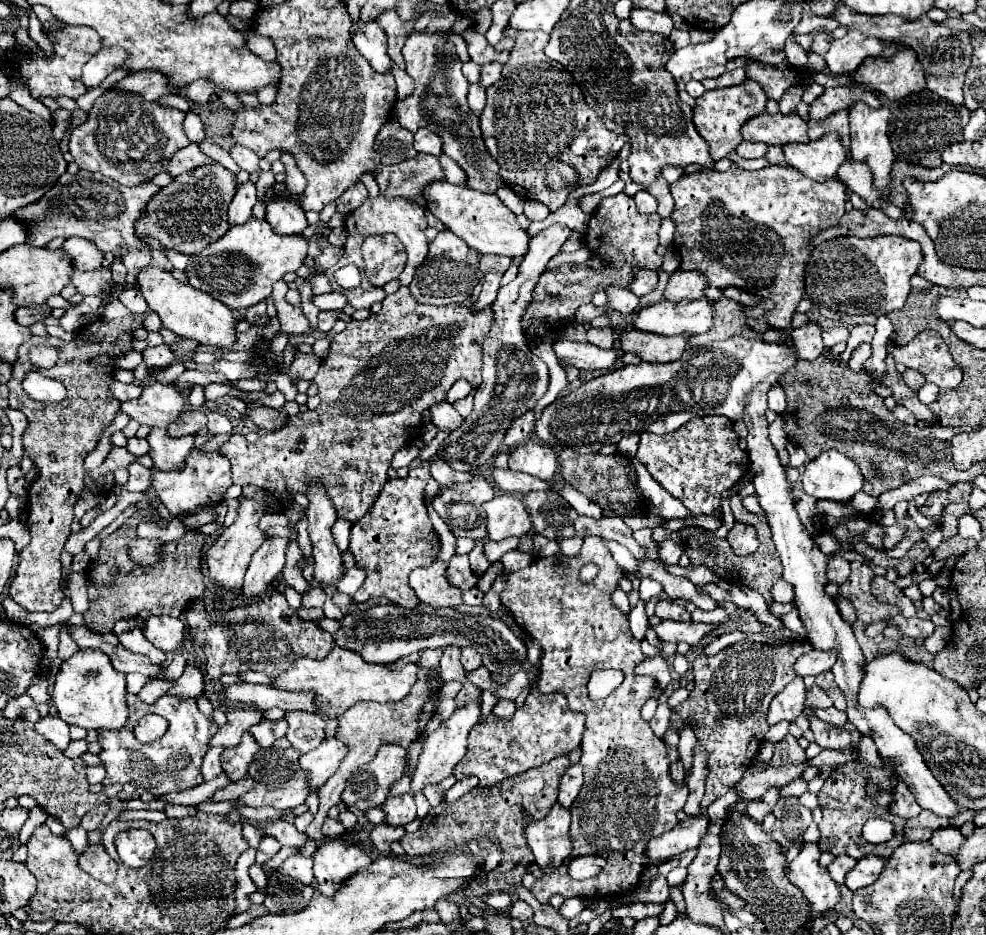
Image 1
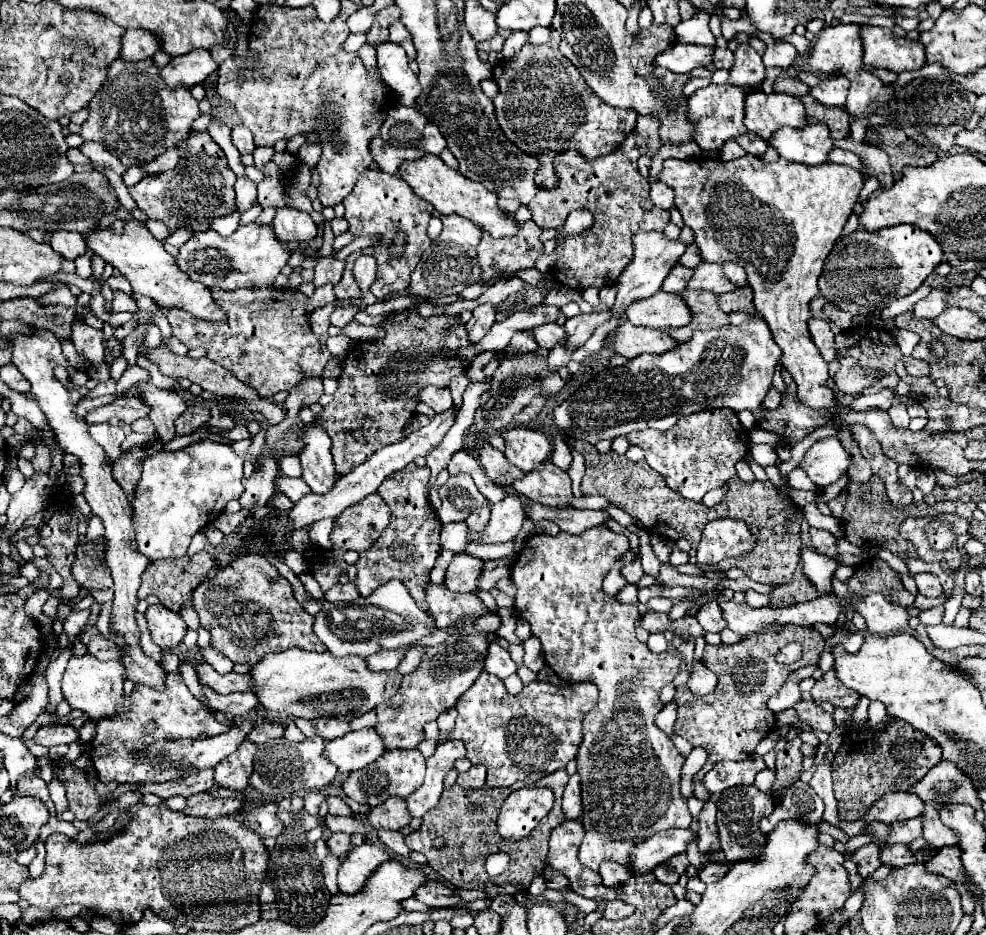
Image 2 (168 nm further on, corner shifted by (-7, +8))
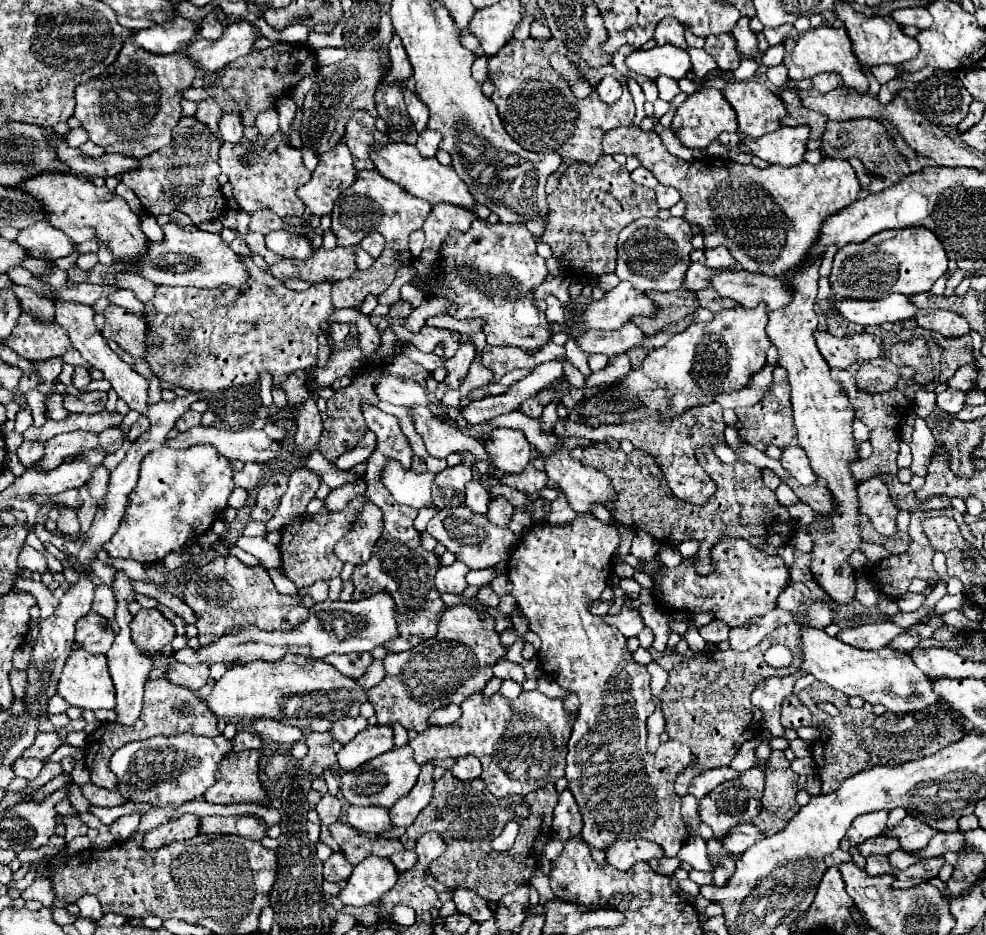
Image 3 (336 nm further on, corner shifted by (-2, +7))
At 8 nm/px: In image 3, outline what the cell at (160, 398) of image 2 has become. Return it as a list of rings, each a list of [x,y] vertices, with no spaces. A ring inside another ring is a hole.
[[[55,301],[55,321],[69,331],[69,337],[71,337],[75,349],[83,355],[83,359],[87,359],[95,369],[103,371],[105,379],[111,383],[111,387],[115,389],[119,399],[123,399],[129,405],[129,409],[135,409],[141,415],[147,415],[147,381],[117,357],[117,353],[103,339],[101,331],[95,327],[93,317],[95,317],[95,311],[91,305],[71,303],[71,301]]]

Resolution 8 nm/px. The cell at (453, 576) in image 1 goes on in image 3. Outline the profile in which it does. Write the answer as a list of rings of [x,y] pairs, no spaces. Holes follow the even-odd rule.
[[[455,561],[449,567],[439,567],[439,571],[435,573],[435,587],[439,593],[453,593],[453,595],[461,595],[463,589],[467,587],[465,575],[467,575],[467,565],[463,565],[461,561]]]

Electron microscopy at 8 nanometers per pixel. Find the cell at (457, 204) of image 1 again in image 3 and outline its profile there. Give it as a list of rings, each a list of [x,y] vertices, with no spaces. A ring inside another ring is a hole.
[[[387,143],[387,145],[371,151],[371,161],[383,177],[391,179],[393,183],[399,183],[411,195],[429,201],[431,205],[435,205],[435,203],[453,203],[453,205],[461,205],[461,207],[467,207],[467,209],[475,209],[473,207],[475,201],[473,201],[467,185],[459,179],[459,175],[453,171],[453,167],[441,165],[435,157],[433,159],[421,157],[421,153],[415,145]]]

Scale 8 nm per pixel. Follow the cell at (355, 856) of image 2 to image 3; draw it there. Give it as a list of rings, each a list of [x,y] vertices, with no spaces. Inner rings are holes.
[[[369,855],[365,861],[355,865],[353,875],[339,893],[339,899],[345,905],[353,907],[369,905],[373,901],[379,901],[383,893],[393,889],[397,877],[399,873],[389,859]]]

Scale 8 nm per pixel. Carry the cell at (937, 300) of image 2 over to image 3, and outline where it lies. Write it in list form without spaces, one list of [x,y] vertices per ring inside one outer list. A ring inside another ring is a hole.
[[[889,295],[877,301],[841,299],[839,313],[863,327],[875,327],[883,323],[895,323],[899,319],[913,319],[917,307],[905,295]]]

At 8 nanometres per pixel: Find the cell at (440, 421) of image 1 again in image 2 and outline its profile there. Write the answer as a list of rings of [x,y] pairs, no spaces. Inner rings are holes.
[[[428,386],[420,392],[420,400],[426,402],[434,412],[446,412],[452,408],[452,394],[448,388]]]

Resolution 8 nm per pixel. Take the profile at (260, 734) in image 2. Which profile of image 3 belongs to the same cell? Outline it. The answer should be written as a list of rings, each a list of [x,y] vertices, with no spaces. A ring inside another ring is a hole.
[[[239,731],[235,737],[233,737],[233,747],[231,751],[237,753],[237,751],[245,751],[245,749],[261,749],[261,737],[255,735],[255,733],[247,733],[247,731]]]

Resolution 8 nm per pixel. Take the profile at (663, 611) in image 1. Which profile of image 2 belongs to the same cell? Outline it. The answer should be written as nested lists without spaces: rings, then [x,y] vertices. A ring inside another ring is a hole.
[[[710,602],[706,606],[702,606],[694,618],[700,622],[700,626],[706,630],[706,632],[722,632],[726,628],[726,620],[722,618],[722,612],[720,612],[720,606],[716,602]]]

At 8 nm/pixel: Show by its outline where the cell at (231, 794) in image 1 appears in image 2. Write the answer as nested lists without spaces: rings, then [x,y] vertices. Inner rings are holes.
[[[198,792],[194,796],[188,798],[188,806],[186,806],[186,814],[192,816],[202,816],[202,818],[218,818],[224,814],[232,814],[236,810],[242,808],[244,798],[240,796],[242,792],[238,792],[236,798],[218,798],[212,792]]]

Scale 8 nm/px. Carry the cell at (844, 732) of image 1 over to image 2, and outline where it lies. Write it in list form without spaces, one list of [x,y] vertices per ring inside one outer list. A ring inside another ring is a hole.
[[[802,700],[802,704],[796,704],[794,708],[796,708],[796,714],[802,718],[802,722],[808,724],[808,726],[812,726],[818,732],[830,734],[836,728],[836,722],[834,722],[832,714],[824,712],[812,700]]]

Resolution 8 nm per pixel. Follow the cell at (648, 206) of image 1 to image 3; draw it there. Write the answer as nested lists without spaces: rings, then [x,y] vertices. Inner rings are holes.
[[[657,185],[657,203],[661,209],[671,209],[681,197],[679,197],[679,191],[673,189],[673,187],[665,187],[665,185]]]

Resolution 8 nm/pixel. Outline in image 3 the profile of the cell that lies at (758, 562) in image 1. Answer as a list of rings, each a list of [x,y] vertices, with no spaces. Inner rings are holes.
[[[603,441],[585,447],[581,459],[581,463],[589,463],[609,475],[615,491],[619,493],[613,505],[613,515],[617,517],[617,521],[635,531],[643,529],[651,533],[665,547],[677,547],[685,539],[697,539],[701,543],[695,560],[695,569],[699,575],[707,576],[713,573],[710,551],[723,536],[739,535],[769,555],[777,555],[777,547],[793,539],[795,521],[789,515],[787,507],[777,503],[775,493],[765,487],[759,469],[741,461],[725,465],[707,445],[697,447],[697,461],[717,483],[717,493],[703,507],[689,505],[673,497],[671,489],[665,485],[663,471],[653,461],[653,455],[641,449],[633,449],[631,453],[623,453],[621,449],[613,451]]]

